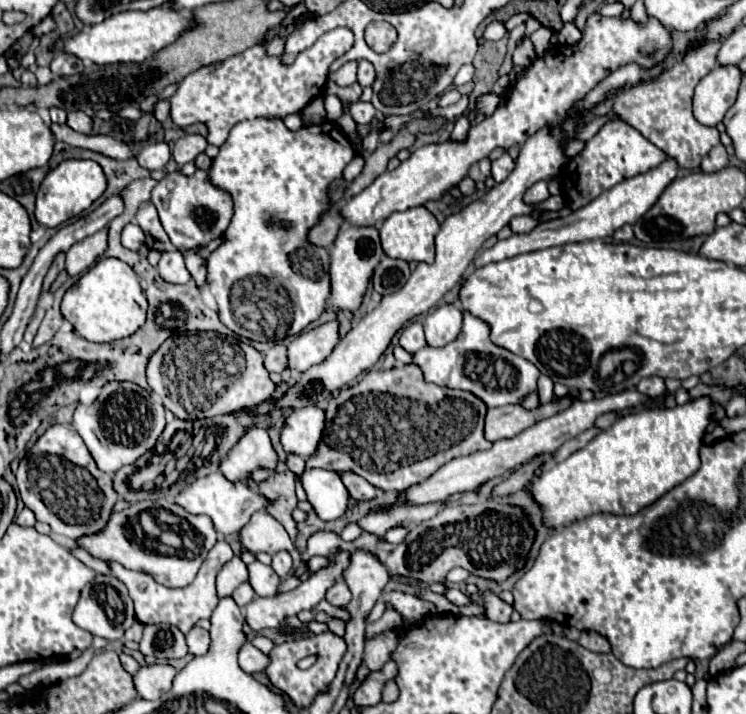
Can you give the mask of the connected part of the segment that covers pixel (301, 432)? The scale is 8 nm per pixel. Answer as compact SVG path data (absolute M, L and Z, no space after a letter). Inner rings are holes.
M318 406L296 408L284 420L280 444L286 452L308 458L316 452L316 442L320 442L322 430L324 430L324 410L320 410Z

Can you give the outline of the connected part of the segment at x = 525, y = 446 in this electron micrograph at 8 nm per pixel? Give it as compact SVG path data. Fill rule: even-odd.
M636 390L632 392L620 392L620 394L612 394L612 396L606 396L602 400L590 400L590 402L574 402L568 410L562 410L560 414L554 414L552 418L546 418L546 420L540 420L536 426L532 428L526 428L524 432L520 432L518 436L514 438L508 438L508 440L498 440L494 442L494 446L490 450L484 450L484 452L476 452L476 454L470 454L470 456L460 456L460 458L454 458L452 462L444 464L436 474L432 474L432 478L428 478L428 482L420 482L420 486L412 486L408 488L400 500L402 502L408 502L412 506L420 506L420 504L430 504L430 502L440 502L444 498L448 498L450 494L454 492L464 492L464 490L474 490L476 486L480 486L482 482L488 482L492 478L500 478L504 476L506 472L514 470L516 466L522 466L524 462L528 462L530 458L538 456L538 454L550 454L554 452L556 448L560 448L562 442L578 436L580 432L588 430L594 426L594 420L604 414L604 412L614 412L614 410L628 410L632 406L638 406L642 402L646 402L648 398Z

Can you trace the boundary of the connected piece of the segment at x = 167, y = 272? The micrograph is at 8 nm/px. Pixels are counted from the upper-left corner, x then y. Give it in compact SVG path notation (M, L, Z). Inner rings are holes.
M178 250L162 254L160 264L158 264L158 272L166 282L172 282L172 284L186 284L192 278L190 272L186 270L184 258L180 258Z

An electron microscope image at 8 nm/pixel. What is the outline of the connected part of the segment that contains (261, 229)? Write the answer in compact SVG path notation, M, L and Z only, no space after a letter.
M256 118L256 122L238 122L232 130L228 140L220 146L220 154L218 158L214 158L212 168L210 168L210 178L216 186L228 190L234 198L234 216L232 222L224 234L226 242L216 248L210 256L208 256L208 288L214 294L216 302L218 302L218 314L224 326L228 326L232 332L236 332L238 336L256 340L256 342L270 342L270 340L280 340L286 336L294 336L300 334L310 322L318 320L318 316L324 312L326 308L326 300L330 294L330 286L328 286L328 262L330 256L324 248L316 248L306 240L308 230L320 220L320 216L328 210L328 184L336 178L342 176L342 170L346 168L346 164L354 158L354 146L350 144L350 140L336 128L336 124L332 122L322 122L322 124L312 124L312 126L302 126L302 130L298 132L290 132L284 122L272 122L268 118Z

